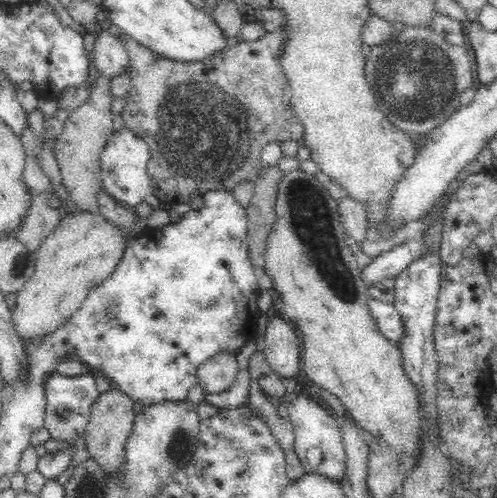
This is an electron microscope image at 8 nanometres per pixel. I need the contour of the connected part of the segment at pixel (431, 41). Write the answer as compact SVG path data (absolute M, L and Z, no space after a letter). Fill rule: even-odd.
M406 26L388 42L371 48L372 53L365 58L365 75L371 92L378 101L378 108L394 127L422 138L426 132L440 126L461 106L473 102L475 90L472 89L472 60L465 47L452 46L442 40L432 28Z

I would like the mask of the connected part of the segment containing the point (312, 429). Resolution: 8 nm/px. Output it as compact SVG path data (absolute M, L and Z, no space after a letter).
M301 387L298 388L296 397L292 400L286 399L284 404L289 410L288 419L295 433L294 450L306 474L312 472L341 482L345 476L345 449L336 415L329 414L328 408L322 407L321 400Z

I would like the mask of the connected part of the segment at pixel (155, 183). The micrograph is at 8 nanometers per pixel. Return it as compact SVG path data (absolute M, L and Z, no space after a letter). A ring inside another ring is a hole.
M282 26L272 32L272 34L265 34L254 42L235 42L229 44L220 53L209 57L206 60L198 60L197 62L181 62L178 60L166 59L161 55L155 54L150 48L141 46L136 40L128 36L124 47L129 55L129 77L131 78L131 89L126 94L126 106L122 110L121 114L126 121L126 128L129 128L133 134L137 134L143 142L147 143L150 149L151 157L148 163L148 176L151 180L152 193L158 198L160 203L168 203L168 206L172 206L177 203L190 204L193 198L196 198L199 194L209 191L210 189L231 191L238 182L242 180L248 180L254 182L258 178L258 170L261 170L263 163L260 158L260 150L268 144L268 142L274 141L286 141L286 140L300 140L304 129L302 129L301 120L293 114L291 106L289 106L288 100L292 96L290 87L284 79L284 73L282 73L282 67L280 67L281 53L283 52L283 45L285 44L285 37L287 32L282 29Z

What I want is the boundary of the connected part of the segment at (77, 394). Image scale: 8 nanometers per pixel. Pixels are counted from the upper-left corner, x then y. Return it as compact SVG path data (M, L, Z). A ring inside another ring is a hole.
M56 370L44 378L44 393L46 393L46 404L43 430L57 441L65 440L74 445L79 439L82 439L85 426L90 420L90 408L94 404L94 400L98 398L99 392L94 376L90 374L64 376Z

